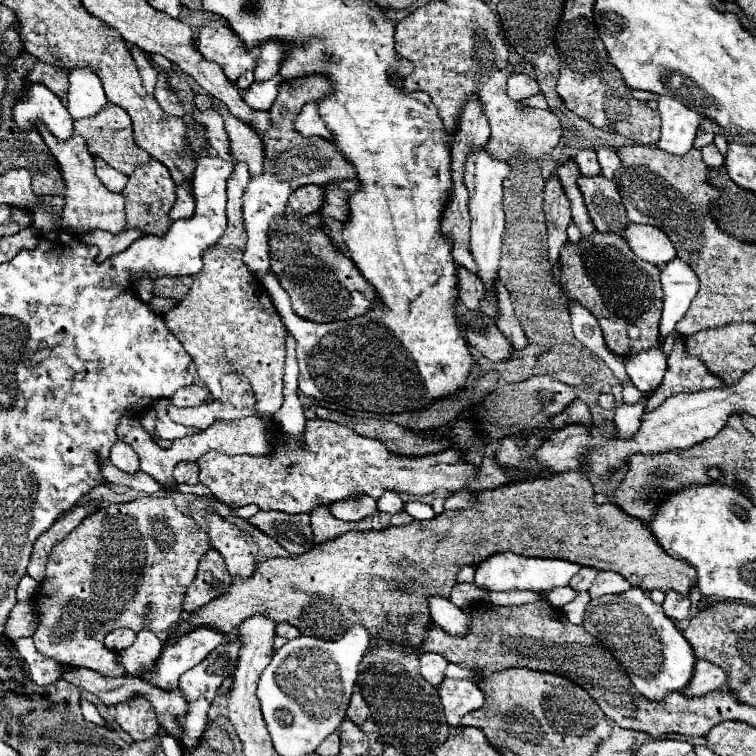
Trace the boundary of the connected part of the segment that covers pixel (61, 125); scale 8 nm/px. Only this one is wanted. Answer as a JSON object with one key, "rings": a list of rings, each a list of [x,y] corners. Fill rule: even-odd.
{"rings":[[[25,83],[21,99],[13,105],[17,127],[37,127],[43,123],[53,137],[67,141],[73,135],[73,119],[61,105],[59,97],[43,83]]]}

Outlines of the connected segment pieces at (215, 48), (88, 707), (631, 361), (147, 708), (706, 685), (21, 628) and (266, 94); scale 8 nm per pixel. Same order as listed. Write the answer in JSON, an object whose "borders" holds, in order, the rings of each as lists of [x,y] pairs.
{"borders":[[[[209,19],[199,29],[199,53],[207,61],[215,61],[221,65],[225,77],[229,81],[237,81],[249,69],[255,69],[259,61],[261,45],[247,47],[237,37],[233,29],[229,29],[223,19]]],[[[83,701],[83,703],[81,703],[81,711],[83,711],[83,717],[85,717],[87,721],[91,721],[91,723],[95,723],[95,725],[107,725],[105,719],[99,715],[99,711],[97,711],[97,707],[95,707],[93,703]]],[[[661,345],[657,349],[641,351],[639,355],[627,357],[627,373],[637,389],[643,393],[653,393],[657,385],[661,385],[663,375],[667,371],[667,359],[663,355]]],[[[133,697],[127,703],[119,703],[115,711],[115,721],[133,737],[133,741],[145,741],[159,733],[155,709],[145,697]]],[[[697,661],[693,679],[683,693],[689,697],[701,697],[701,695],[707,695],[709,691],[721,689],[725,685],[727,685],[727,673],[723,669],[719,669],[717,665],[709,663],[709,661]]],[[[25,601],[25,603],[17,603],[11,611],[11,617],[7,621],[7,627],[5,627],[5,633],[11,637],[11,639],[17,639],[17,637],[31,637],[35,627],[37,627],[37,619],[35,619],[35,607]]],[[[275,75],[273,79],[261,81],[261,83],[253,83],[245,93],[245,103],[253,109],[269,109],[271,101],[275,101],[279,93],[281,83],[283,83],[283,77],[279,75]]]]}

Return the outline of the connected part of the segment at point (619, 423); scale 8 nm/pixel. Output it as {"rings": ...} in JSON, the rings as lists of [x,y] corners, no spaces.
{"rings":[[[647,397],[637,405],[621,405],[615,411],[615,439],[633,439],[641,427],[641,415],[645,411]]]}

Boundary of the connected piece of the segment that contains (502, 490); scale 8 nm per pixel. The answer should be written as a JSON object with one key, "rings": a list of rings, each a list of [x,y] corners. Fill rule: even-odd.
{"rings":[[[561,473],[561,475],[551,475],[551,477],[539,477],[539,479],[529,479],[529,481],[517,481],[517,483],[507,483],[503,487],[497,487],[497,489],[489,489],[489,491],[479,491],[477,493],[477,501],[471,509],[461,509],[461,511],[443,511],[441,515],[433,517],[431,521],[427,521],[427,525],[419,525],[417,521],[413,521],[411,525],[403,525],[403,527],[387,527],[387,529],[381,529],[381,531],[349,531],[333,541],[327,541],[327,543],[321,543],[317,547],[313,547],[309,553],[303,553],[303,555],[293,555],[293,557],[273,557],[273,559],[267,559],[263,563],[259,563],[255,567],[255,573],[245,579],[245,581],[233,581],[233,585],[217,599],[217,601],[211,601],[207,603],[207,607],[199,609],[197,613],[191,613],[185,617],[185,621],[181,623],[183,629],[187,627],[193,627],[193,625],[207,625],[207,627],[215,627],[223,633],[229,633],[233,631],[241,621],[245,621],[247,617],[251,615],[257,615],[257,613],[265,613],[267,617],[271,617],[273,621],[281,623],[281,621],[287,621],[291,625],[295,625],[303,635],[309,635],[309,637],[319,637],[319,639],[331,639],[331,641],[337,641],[339,637],[343,637],[343,633],[349,629],[349,625],[363,625],[369,633],[369,647],[367,647],[367,653],[373,649],[373,647],[379,647],[379,645],[399,645],[399,647],[409,647],[413,651],[419,653],[421,645],[423,645],[423,637],[427,635],[429,631],[429,625],[433,623],[431,621],[431,613],[429,613],[429,605],[427,601],[431,597],[447,597],[449,599],[449,593],[455,585],[455,575],[457,571],[463,567],[463,565],[473,565],[477,567],[481,561],[485,561],[487,557],[491,557],[493,553],[505,553],[505,551],[511,551],[511,553],[517,553],[517,555],[525,555],[525,557],[553,557],[553,559],[565,559],[565,561],[573,561],[573,563],[579,563],[579,565],[591,565],[599,571],[615,571],[619,573],[621,577],[625,577],[633,587],[639,587],[643,591],[653,591],[653,589],[659,589],[659,591],[679,591],[681,595],[687,595],[689,593],[689,587],[697,581],[697,575],[695,575],[695,569],[679,559],[673,559],[667,555],[665,549],[661,549],[659,541],[655,541],[655,535],[651,533],[651,529],[647,529],[645,523],[641,523],[639,519],[627,515],[625,511],[621,511],[617,505],[613,503],[603,503],[603,505],[597,505],[595,503],[595,491],[593,491],[593,485],[591,481],[587,479],[585,473]]]}

